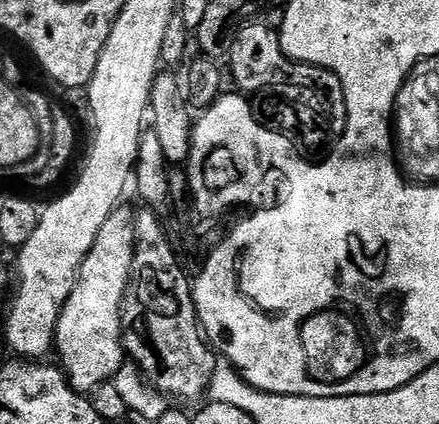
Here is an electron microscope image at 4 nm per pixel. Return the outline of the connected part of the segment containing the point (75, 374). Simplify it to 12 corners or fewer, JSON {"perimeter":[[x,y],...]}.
{"perimeter":[[114,209],[80,267],[54,336],[83,395],[127,360],[122,302],[131,210]]}

